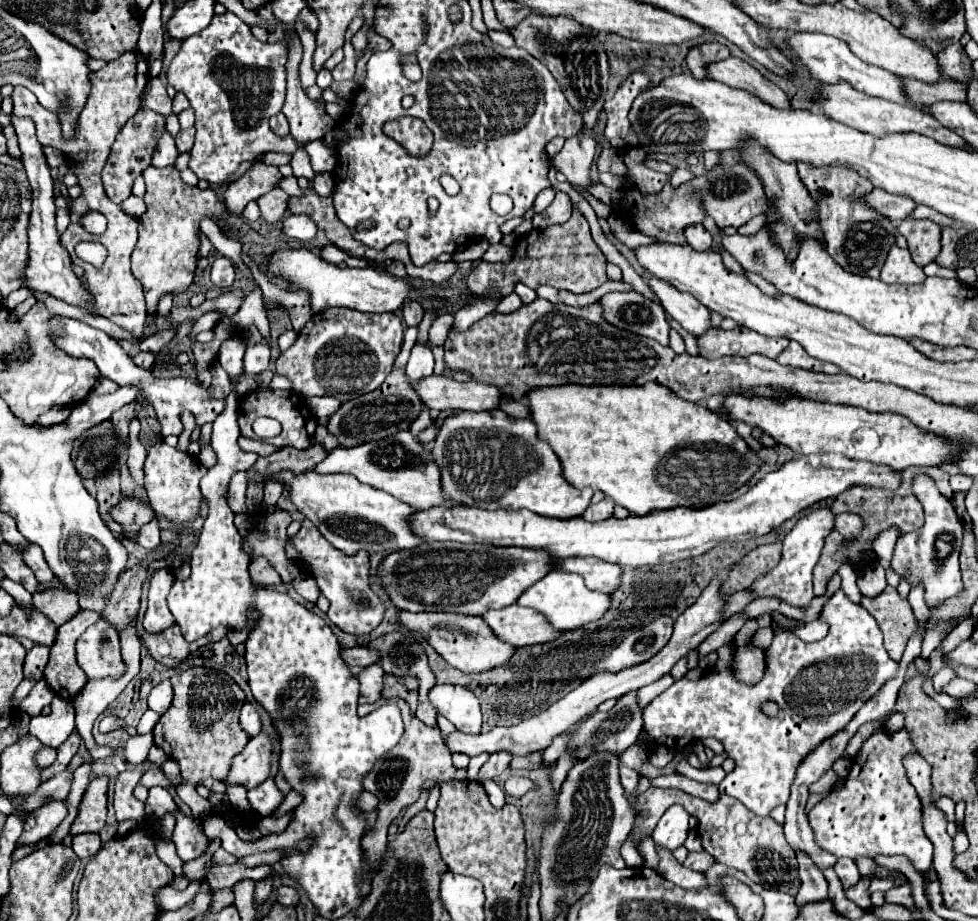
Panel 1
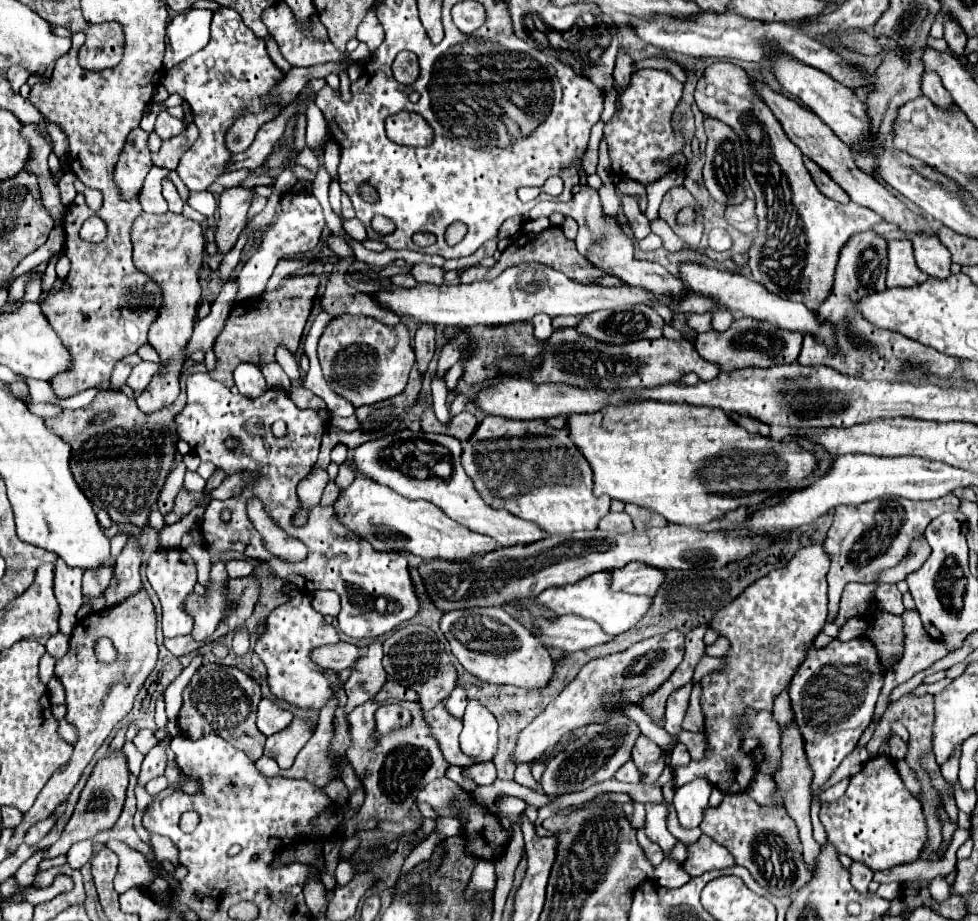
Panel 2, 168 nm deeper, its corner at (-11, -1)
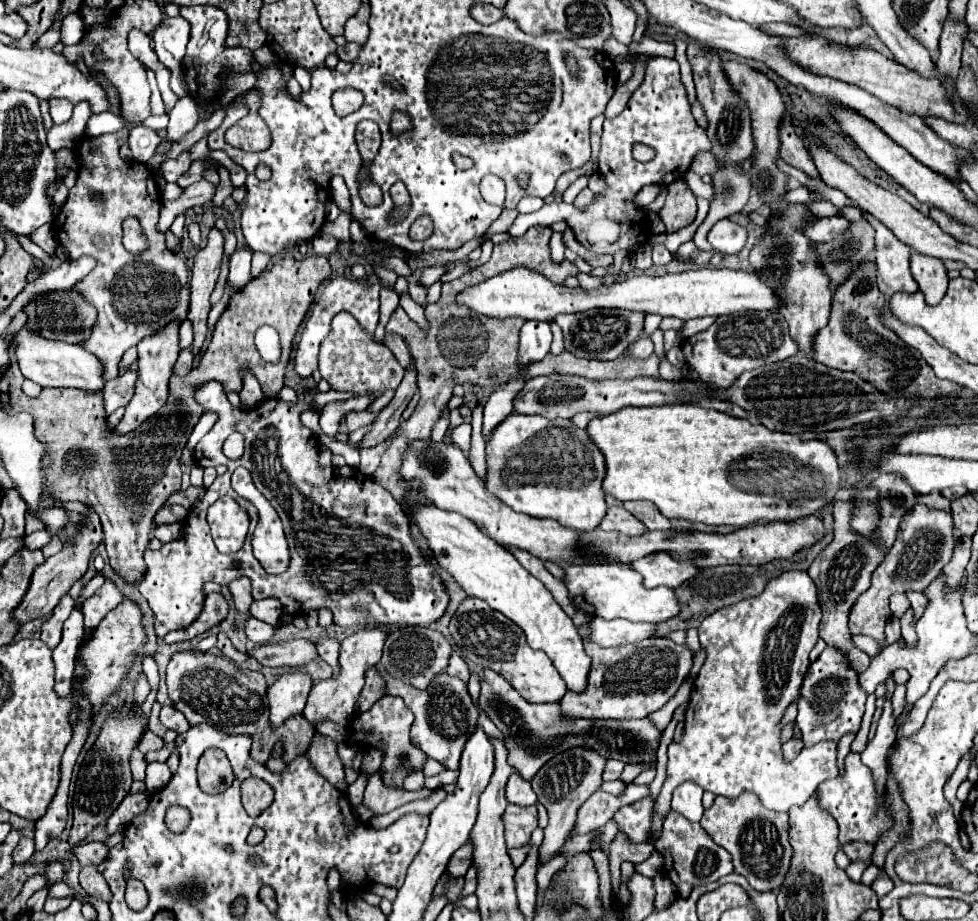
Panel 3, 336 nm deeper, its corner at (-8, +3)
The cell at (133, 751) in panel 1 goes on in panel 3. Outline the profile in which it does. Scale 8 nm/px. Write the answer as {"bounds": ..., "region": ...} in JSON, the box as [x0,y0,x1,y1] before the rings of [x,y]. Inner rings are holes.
{"bounds":[130,749,147,781],"region":[[[134,749],[131,753],[130,768],[133,780],[144,781],[147,763],[144,754],[142,754],[138,749]]]}

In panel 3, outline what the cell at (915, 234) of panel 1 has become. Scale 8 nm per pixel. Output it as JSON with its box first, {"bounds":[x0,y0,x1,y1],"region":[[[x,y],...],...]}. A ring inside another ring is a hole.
{"bounds":[910,252,948,304],"region":[[[914,252],[910,258],[910,268],[914,280],[918,282],[920,290],[926,296],[926,302],[928,304],[940,302],[948,286],[948,270],[944,268],[944,262],[940,258]]]}

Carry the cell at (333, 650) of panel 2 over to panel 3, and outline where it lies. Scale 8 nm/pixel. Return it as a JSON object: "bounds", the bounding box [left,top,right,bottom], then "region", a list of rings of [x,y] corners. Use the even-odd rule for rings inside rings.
{"bounds":[252,640,318,666],"region":[[[290,640],[290,642],[270,642],[256,646],[252,656],[264,666],[306,666],[318,660],[318,648],[310,640]]]}

